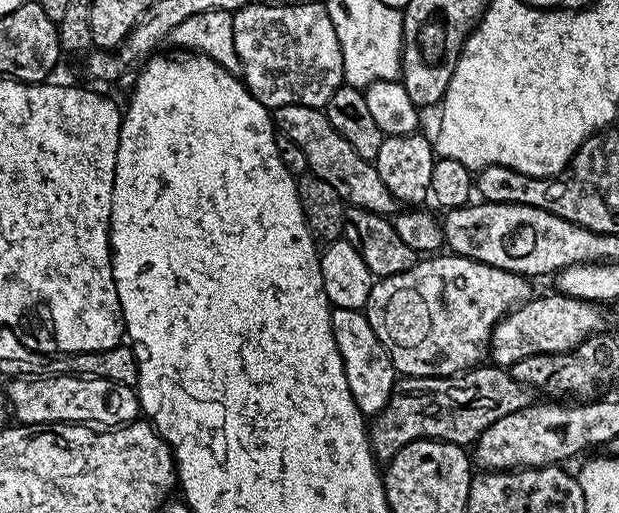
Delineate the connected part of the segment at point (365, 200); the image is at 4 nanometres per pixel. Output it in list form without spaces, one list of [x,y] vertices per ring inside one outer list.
[[[284,105],[273,108],[272,118],[280,134],[289,137],[304,152],[309,174],[320,177],[320,181],[328,181],[328,185],[340,193],[343,203],[387,217],[399,210],[398,199],[388,193],[388,185],[380,181],[380,173],[373,162],[360,157],[360,153],[356,153],[356,149],[352,149],[336,129],[332,129],[332,121],[328,121],[325,110],[308,105]]]

